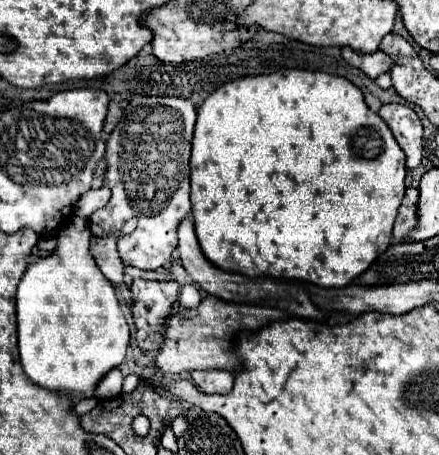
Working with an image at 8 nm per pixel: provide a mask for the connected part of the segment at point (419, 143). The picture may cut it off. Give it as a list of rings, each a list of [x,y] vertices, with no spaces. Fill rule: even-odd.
[[[389,103],[379,109],[379,117],[389,125],[399,147],[405,151],[407,169],[419,167],[423,159],[423,125],[417,113],[407,105]]]

